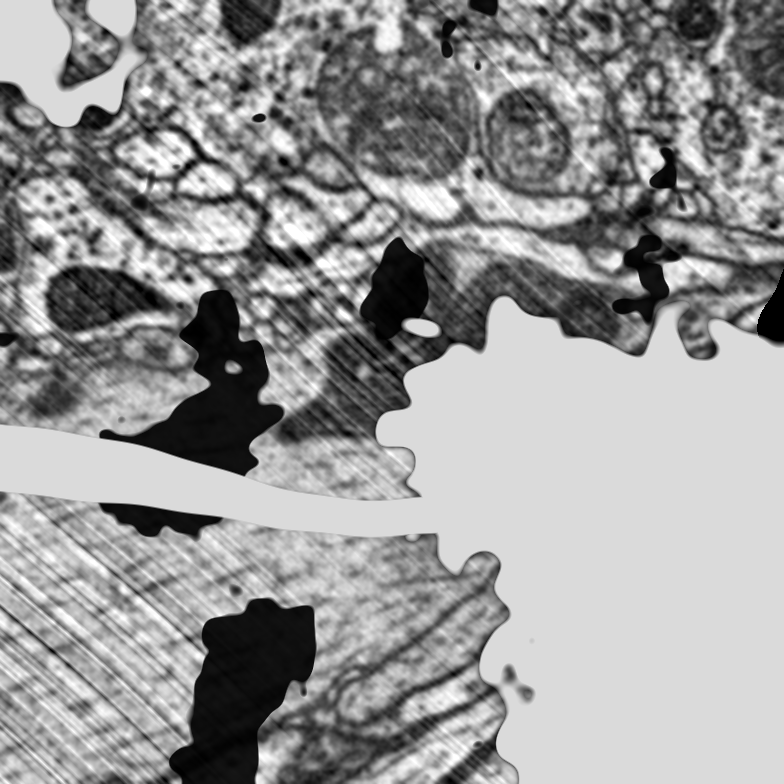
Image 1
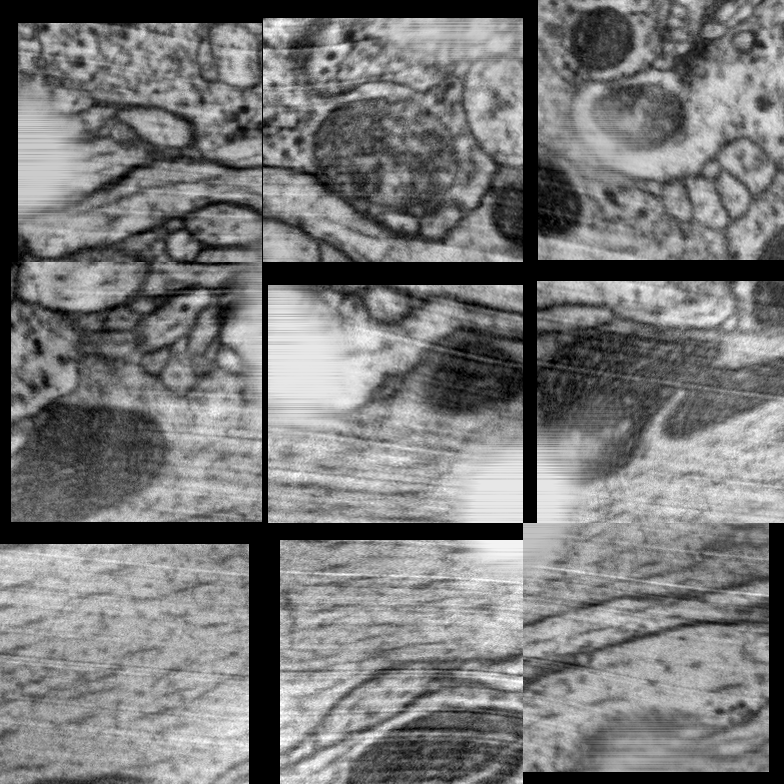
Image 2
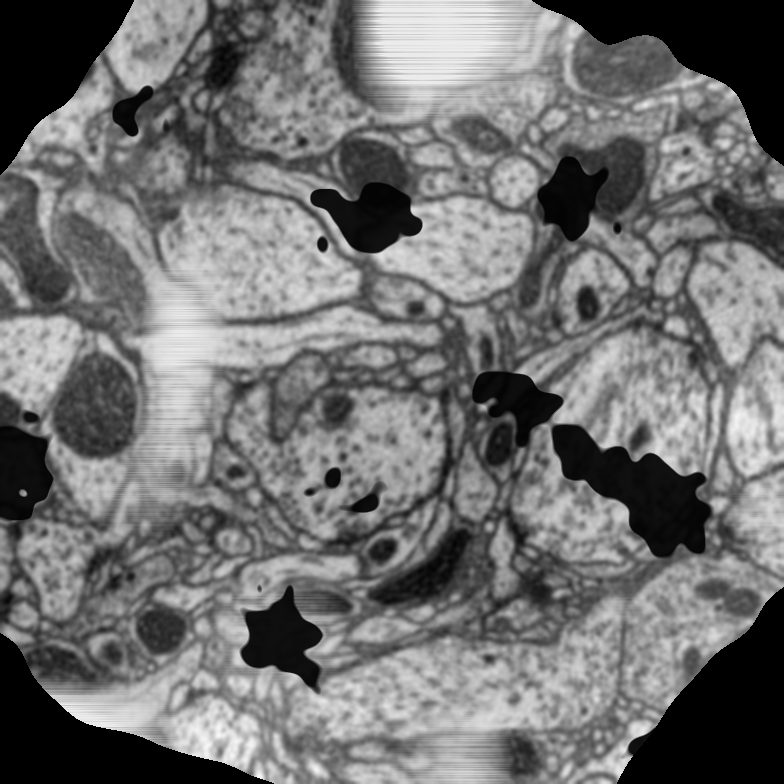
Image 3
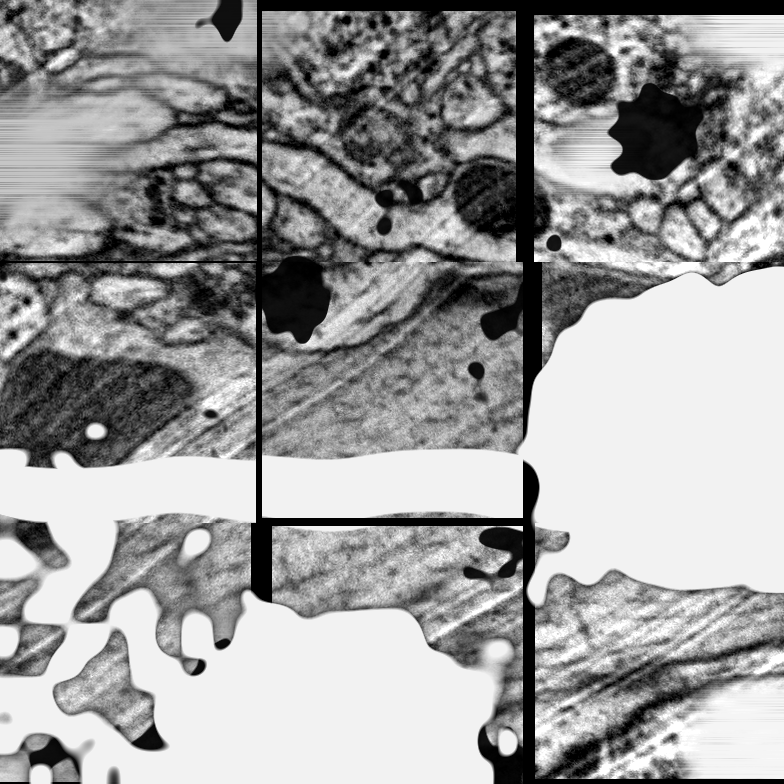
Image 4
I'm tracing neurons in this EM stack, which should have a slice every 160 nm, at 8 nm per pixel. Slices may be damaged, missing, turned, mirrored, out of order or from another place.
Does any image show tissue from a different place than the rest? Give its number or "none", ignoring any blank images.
3

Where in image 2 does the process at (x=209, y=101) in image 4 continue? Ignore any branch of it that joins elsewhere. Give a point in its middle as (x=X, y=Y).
(x=157, y=125)

